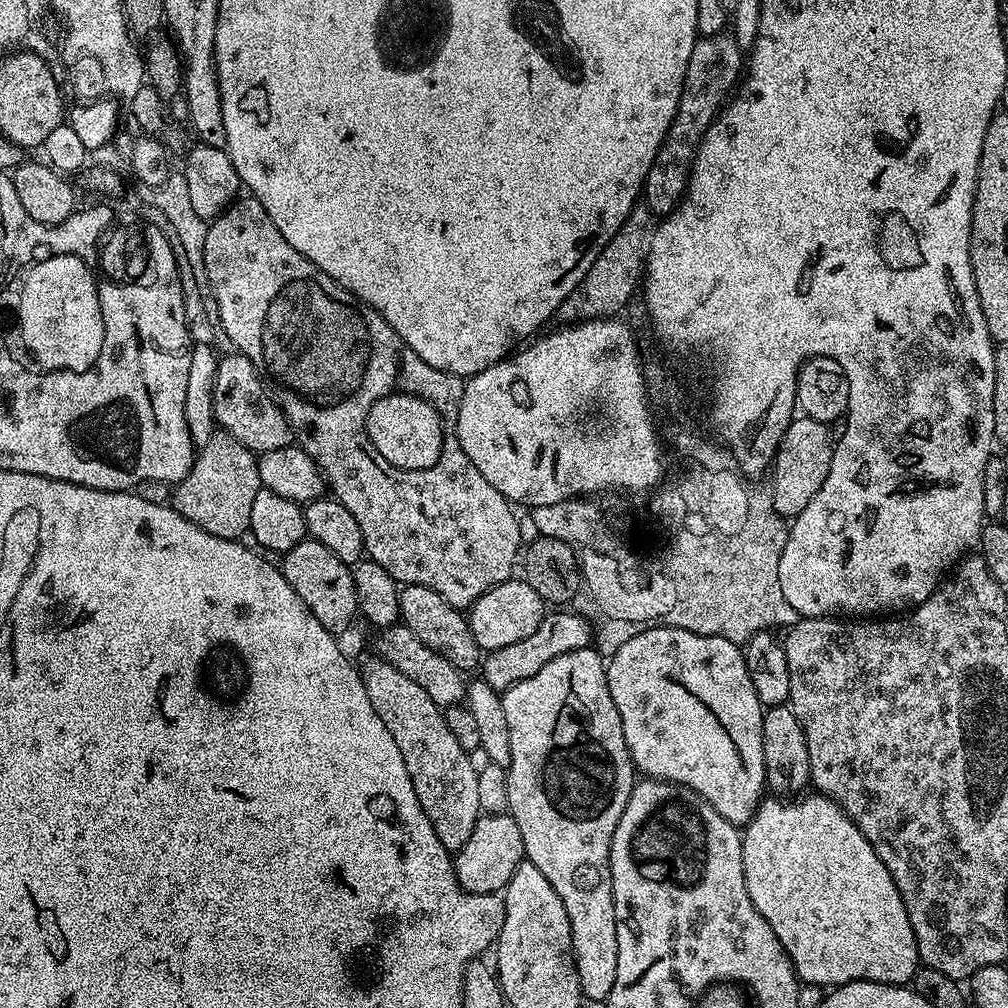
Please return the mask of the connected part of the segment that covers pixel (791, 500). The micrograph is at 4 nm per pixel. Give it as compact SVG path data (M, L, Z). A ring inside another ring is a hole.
M806 415L793 419L778 446L776 459L770 465L770 495L777 514L785 518L795 518L802 514L802 510L806 510L810 498L818 494L822 482L826 482L826 474L830 474L833 447L834 441L828 433L827 424Z

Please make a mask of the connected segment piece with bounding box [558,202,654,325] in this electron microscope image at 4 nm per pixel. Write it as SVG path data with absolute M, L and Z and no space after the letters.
M638 202L632 207L626 222L622 222L618 234L614 234L614 238L606 242L602 254L594 258L594 266L586 270L586 278L582 278L579 286L562 302L558 316L559 319L564 319L565 325L582 320L603 320L615 317L627 306L628 299L635 292L637 295L646 263L646 245L650 239L650 225L653 220L654 214L648 209L647 204Z

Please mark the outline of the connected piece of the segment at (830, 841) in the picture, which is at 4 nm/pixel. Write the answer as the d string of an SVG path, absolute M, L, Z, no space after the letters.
M804 794L799 798L789 800L784 798L761 799L759 808L752 815L752 820L743 829L740 841L742 870L746 878L746 890L750 894L750 902L754 902L754 906L760 911L762 918L766 918L766 922L770 922L770 930L774 930L774 934L778 934L778 942L782 942L786 954L792 960L797 977L805 985L828 984L827 986L839 986L855 980L869 980L879 984L907 985L918 967L916 939L914 938L912 923L906 914L906 906L898 894L898 886L894 886L894 878L890 878L890 870L886 870L886 866L882 866L882 858L878 858L878 854L874 854L874 846L870 846L870 842L862 834L862 830L858 830L858 826L854 826L850 817L829 796L823 794L808 795Z

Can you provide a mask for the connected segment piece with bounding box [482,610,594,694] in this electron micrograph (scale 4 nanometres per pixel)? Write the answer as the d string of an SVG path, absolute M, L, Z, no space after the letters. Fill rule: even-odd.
M575 610L549 611L538 626L538 630L534 634L530 634L530 638L522 638L522 642L502 646L502 650L494 650L483 657L482 679L494 691L503 694L510 686L522 682L522 678L530 678L533 674L538 674L538 670L542 670L542 666L546 666L546 662L567 652L589 647L593 640L594 629L579 612Z

